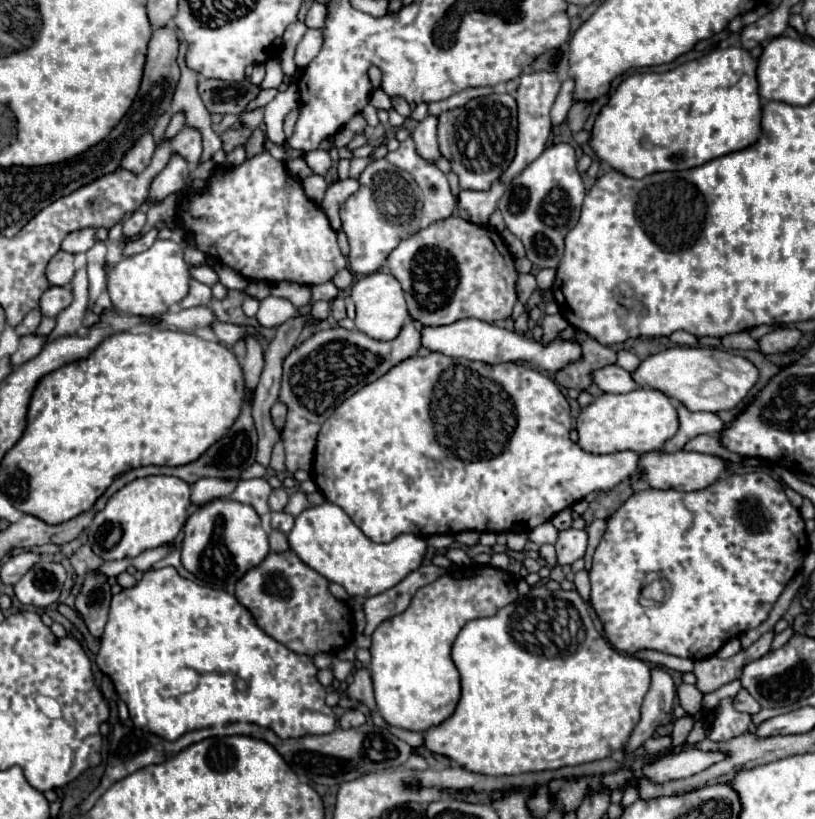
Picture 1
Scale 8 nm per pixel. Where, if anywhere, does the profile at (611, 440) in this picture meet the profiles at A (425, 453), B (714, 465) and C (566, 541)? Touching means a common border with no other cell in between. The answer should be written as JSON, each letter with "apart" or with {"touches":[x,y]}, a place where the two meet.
{"A":{"touches":[606,453]},"B":{"touches":[649,452]},"C":"apart"}

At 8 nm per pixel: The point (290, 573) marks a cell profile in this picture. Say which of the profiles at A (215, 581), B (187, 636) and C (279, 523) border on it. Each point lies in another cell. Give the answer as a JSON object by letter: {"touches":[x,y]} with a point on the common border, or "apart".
{"A":{"touches":[248,570]},"B":{"touches":[271,636]},"C":"apart"}

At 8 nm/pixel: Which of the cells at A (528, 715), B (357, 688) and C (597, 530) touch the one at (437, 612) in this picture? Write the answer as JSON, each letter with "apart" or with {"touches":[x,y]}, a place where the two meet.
{"A":{"touches":[454,663]},"B":{"touches":[372,686]},"C":"apart"}

